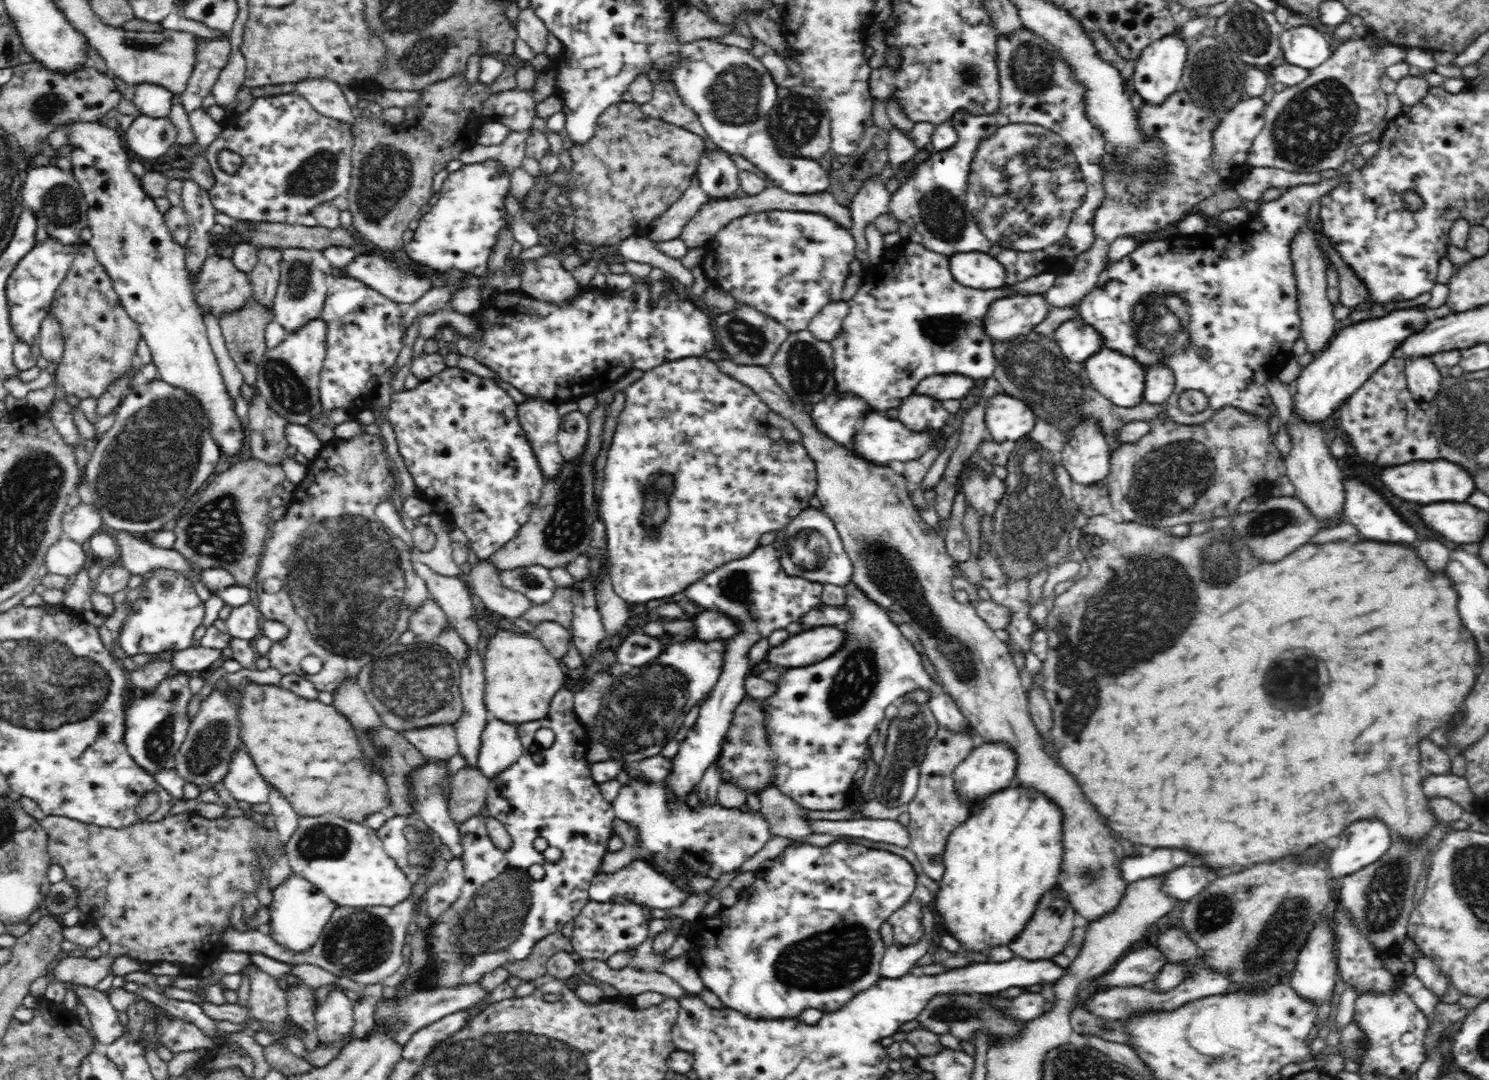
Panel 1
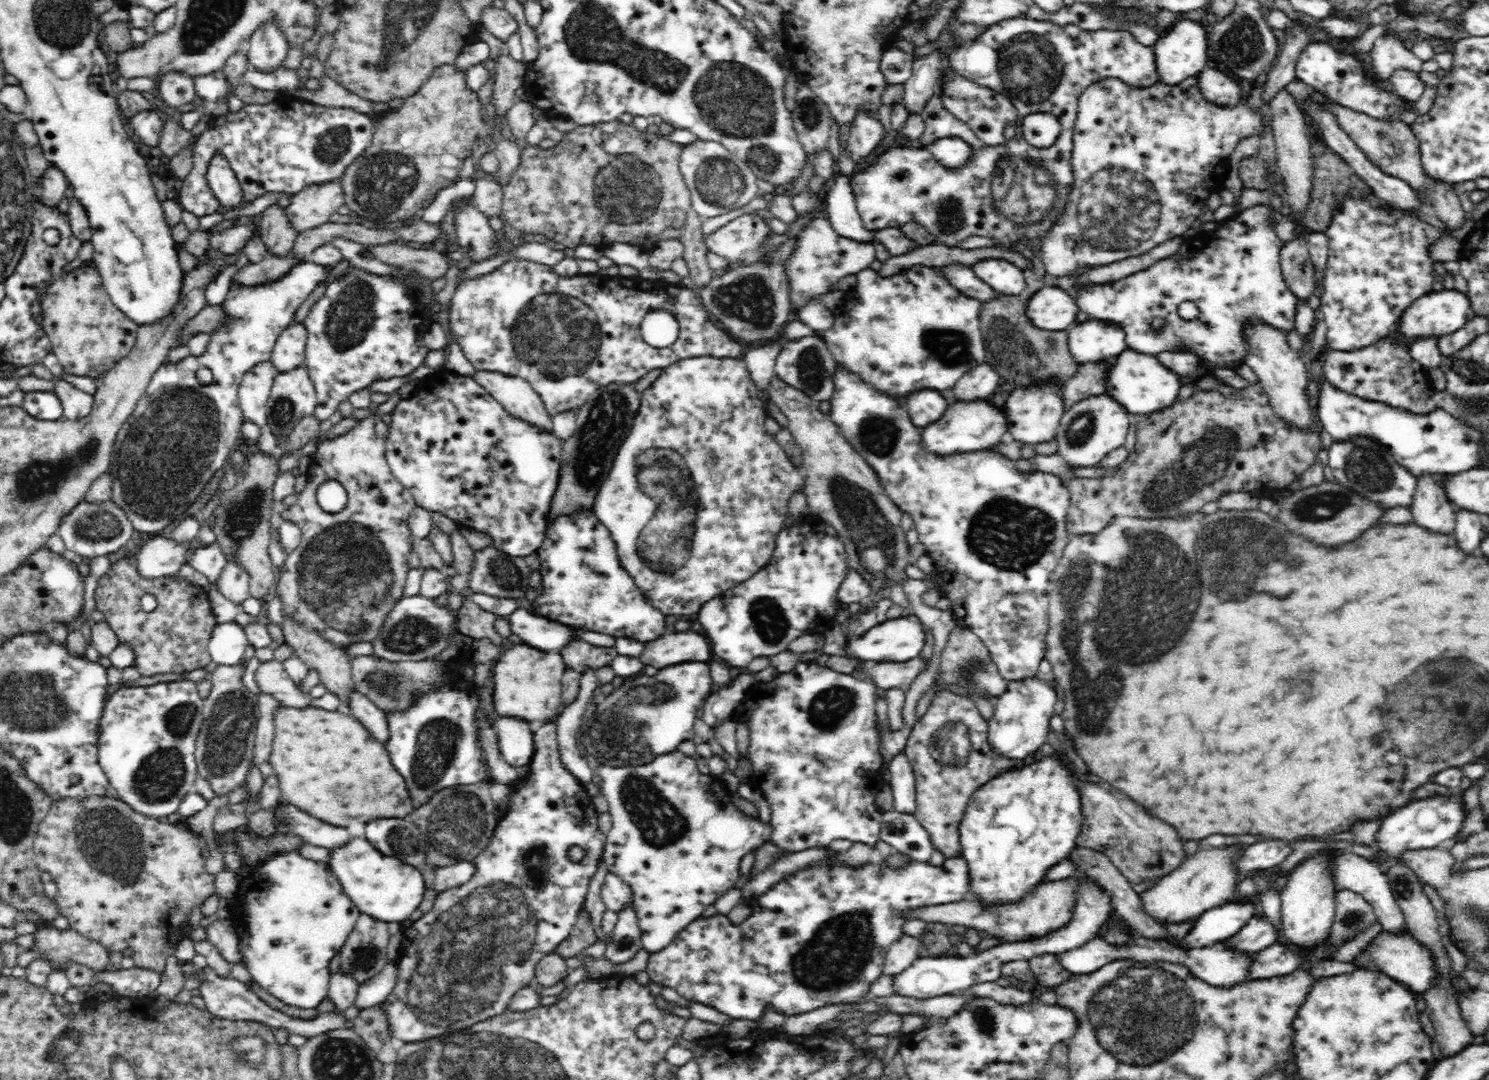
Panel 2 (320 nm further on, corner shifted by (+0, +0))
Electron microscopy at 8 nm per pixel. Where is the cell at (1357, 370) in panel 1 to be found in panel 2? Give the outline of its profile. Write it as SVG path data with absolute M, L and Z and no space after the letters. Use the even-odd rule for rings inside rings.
M1458 290L1432 291L1428 295L1421 296L1408 305L1399 316L1399 321L1392 331L1392 344L1408 346L1420 338L1441 337L1460 330L1468 320L1470 314L1470 299L1467 294Z

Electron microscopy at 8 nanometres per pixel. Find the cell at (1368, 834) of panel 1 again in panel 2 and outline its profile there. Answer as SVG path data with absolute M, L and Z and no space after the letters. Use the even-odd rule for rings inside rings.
M1459 789L1458 793L1453 795L1436 795L1427 799L1412 800L1405 807L1400 807L1400 810L1396 809L1384 817L1376 840L1378 854L1384 860L1393 860L1406 851L1417 852L1422 848L1434 848L1434 846L1450 843L1450 838L1454 838L1460 832L1466 820L1466 814L1461 806L1462 796L1463 791Z

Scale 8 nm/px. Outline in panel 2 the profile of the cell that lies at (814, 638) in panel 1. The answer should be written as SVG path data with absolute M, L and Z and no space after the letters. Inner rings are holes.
M910 614L898 619L888 619L883 624L874 626L866 635L862 637L852 637L848 636L847 638L852 638L850 644L846 644L846 652L850 654L850 657L862 661L869 662L906 662L907 660L912 660L913 658L918 657L924 644L926 644L926 634L924 632L925 626L920 622L916 615Z

